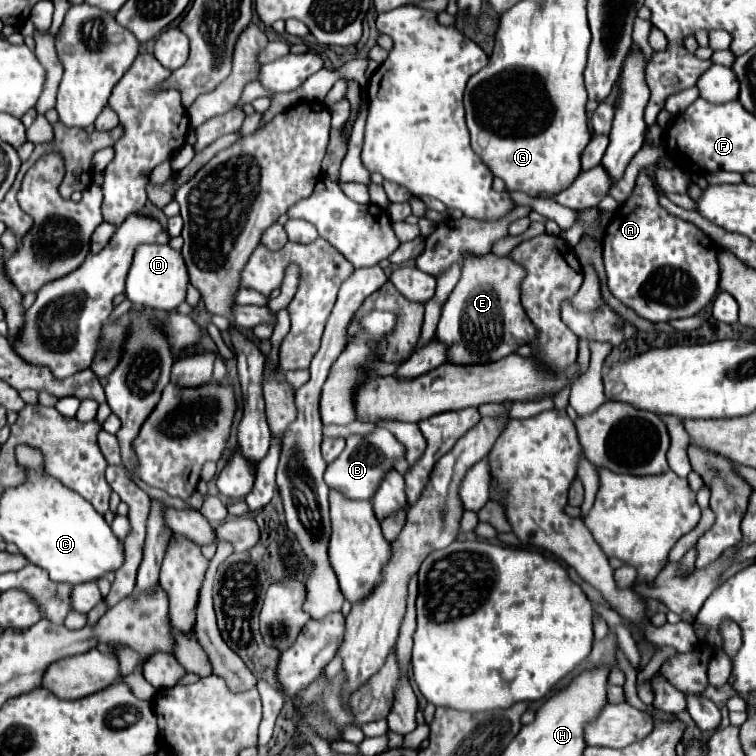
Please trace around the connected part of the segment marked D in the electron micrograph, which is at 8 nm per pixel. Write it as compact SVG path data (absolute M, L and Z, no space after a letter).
M158 243L140 245L136 249L136 255L126 279L126 295L138 307L174 311L180 303L186 301L188 283L190 283L188 269L180 251L174 251L170 245L158 245Z

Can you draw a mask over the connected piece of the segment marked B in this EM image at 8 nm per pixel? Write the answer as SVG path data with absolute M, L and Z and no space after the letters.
M374 427L374 431L368 435L350 435L346 439L346 447L340 453L340 457L326 467L324 481L328 483L328 487L340 489L340 493L344 493L350 499L368 501L374 497L378 485L382 483L382 477L386 477L386 473L394 469L394 463L398 459L404 459L404 455L404 445L388 429Z

